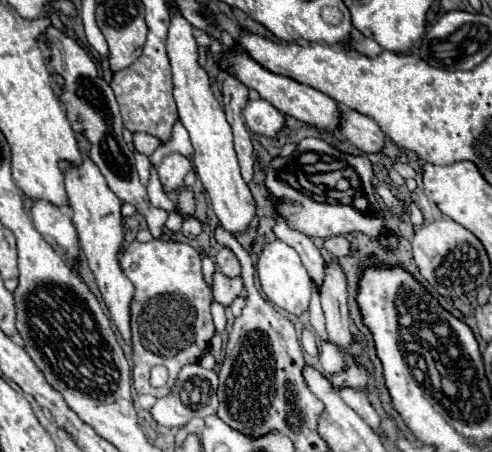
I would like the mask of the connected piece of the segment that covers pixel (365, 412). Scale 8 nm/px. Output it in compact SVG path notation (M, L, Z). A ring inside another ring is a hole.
M344 388L344 390L340 390L340 396L342 396L342 400L344 400L364 422L370 424L370 428L372 428L374 432L380 430L380 416L378 416L376 410L372 408L372 404L368 402L368 398L366 398L364 392L354 392L354 390L350 390L350 388Z

